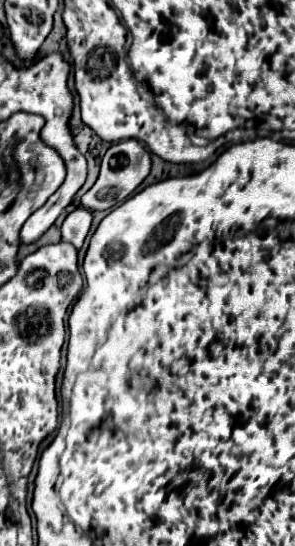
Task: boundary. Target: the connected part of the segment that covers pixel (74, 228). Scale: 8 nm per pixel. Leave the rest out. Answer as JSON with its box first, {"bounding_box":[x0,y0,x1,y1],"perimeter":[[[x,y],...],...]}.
{"bounding_box":[61,208,91,250],"perimeter":[[[77,208],[73,210],[63,226],[61,226],[61,232],[63,232],[63,242],[69,242],[73,244],[77,250],[83,246],[87,234],[89,234],[89,228],[91,228],[91,212],[87,208]]]}

